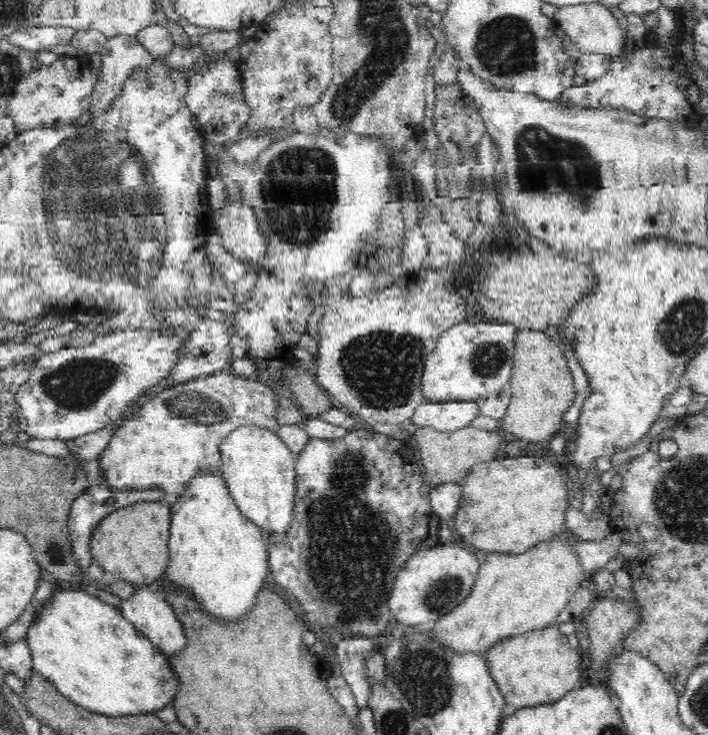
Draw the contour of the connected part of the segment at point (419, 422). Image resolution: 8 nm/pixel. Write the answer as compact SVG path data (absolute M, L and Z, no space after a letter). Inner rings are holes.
M424 401L411 416L409 426L430 427L440 432L454 432L467 427L478 416L476 401L428 402Z

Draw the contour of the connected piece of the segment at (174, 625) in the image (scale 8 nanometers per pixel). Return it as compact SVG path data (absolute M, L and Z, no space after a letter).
M146 585L136 586L132 596L122 598L119 609L122 611L124 619L128 620L139 634L149 638L167 656L174 654L174 652L180 652L184 648L186 635L184 635L172 605L164 598L160 598L152 588Z

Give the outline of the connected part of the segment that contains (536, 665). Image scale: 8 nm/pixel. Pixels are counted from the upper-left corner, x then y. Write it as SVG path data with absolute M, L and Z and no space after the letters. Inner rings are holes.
M556 624L502 638L491 645L484 655L507 704L514 708L550 704L560 700L560 696L564 696L568 690L577 688L581 676L580 664L585 657L579 649L572 648Z

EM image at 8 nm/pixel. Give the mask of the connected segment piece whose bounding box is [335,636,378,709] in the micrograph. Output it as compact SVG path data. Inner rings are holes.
M338 636L335 653L341 676L353 692L357 706L365 708L370 698L370 683L366 680L364 658L368 652L378 651L372 639L366 637Z

